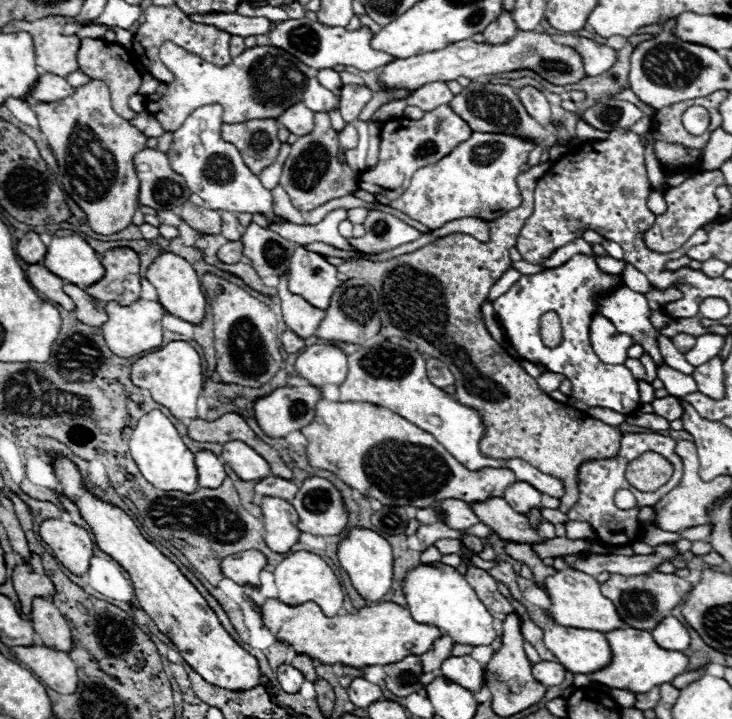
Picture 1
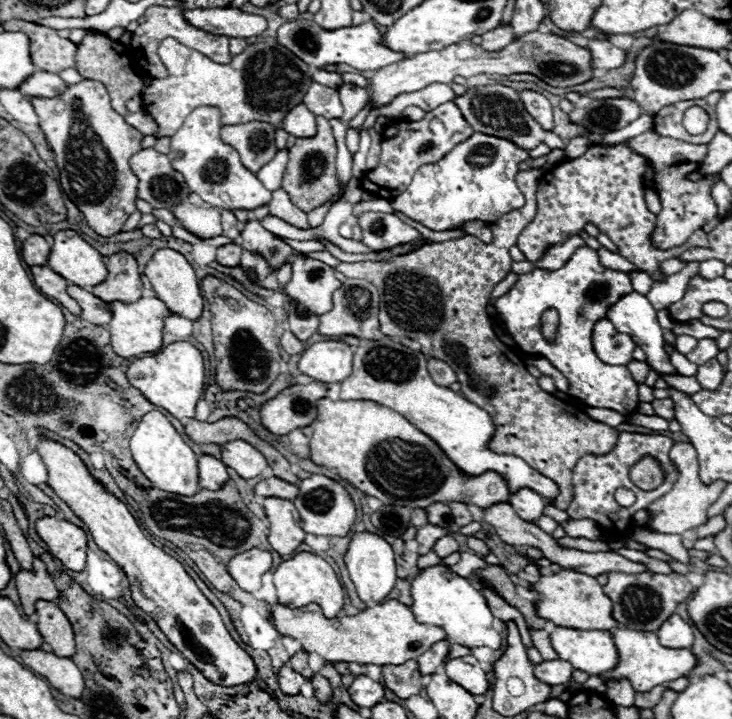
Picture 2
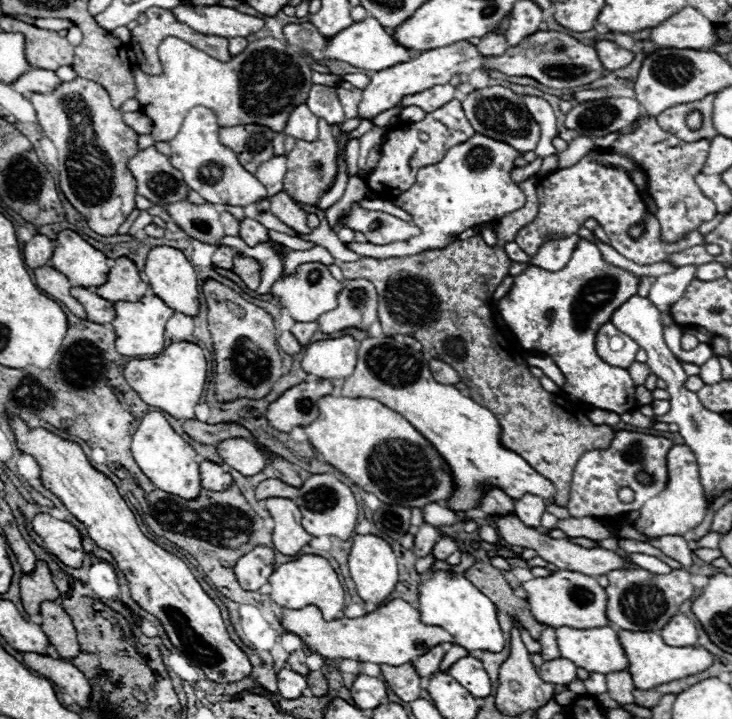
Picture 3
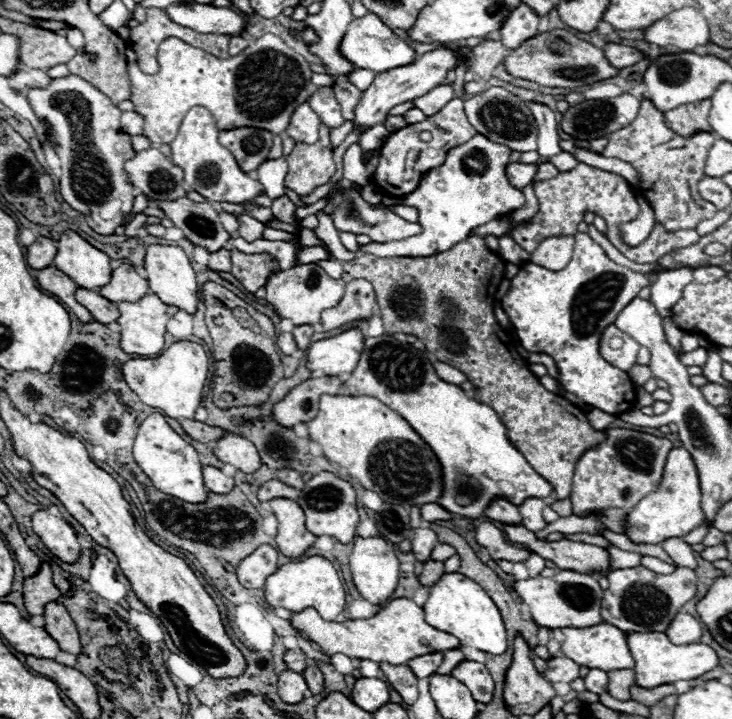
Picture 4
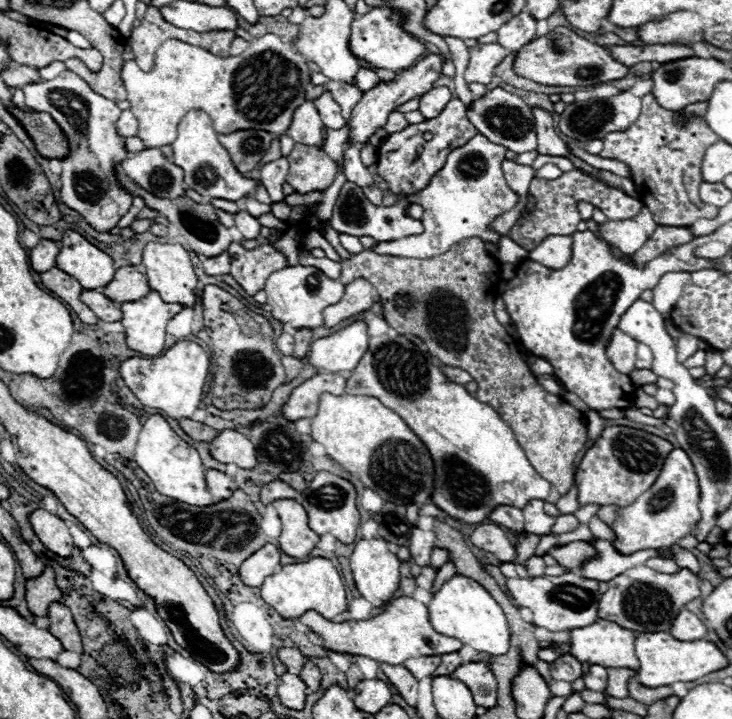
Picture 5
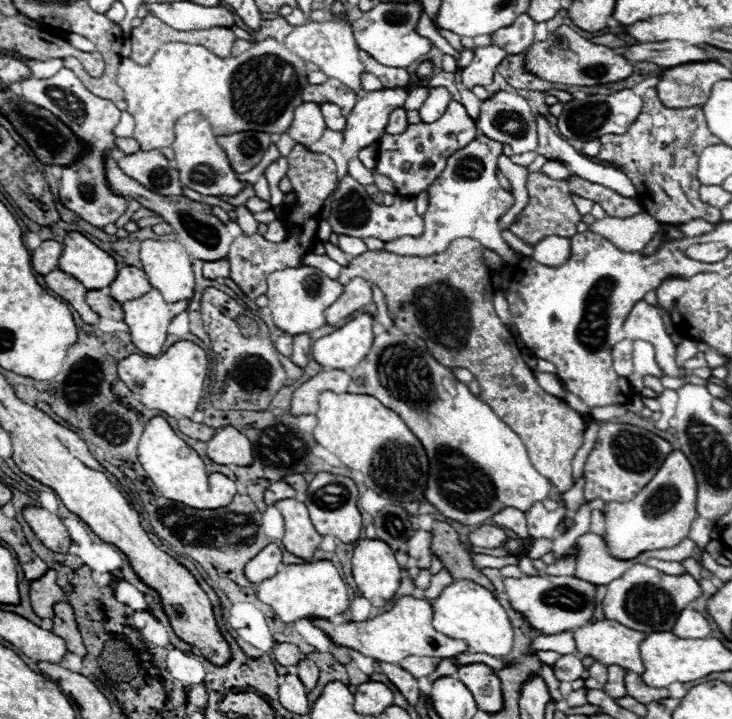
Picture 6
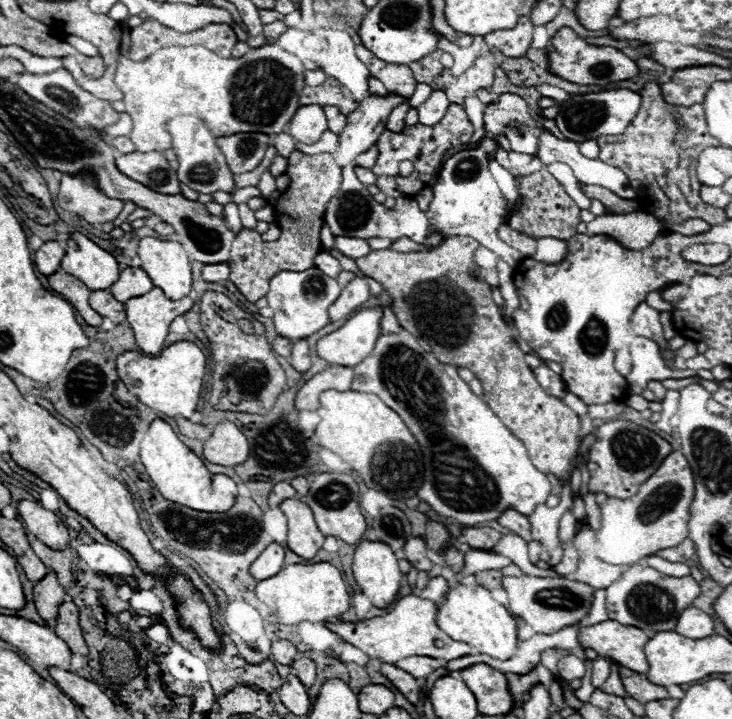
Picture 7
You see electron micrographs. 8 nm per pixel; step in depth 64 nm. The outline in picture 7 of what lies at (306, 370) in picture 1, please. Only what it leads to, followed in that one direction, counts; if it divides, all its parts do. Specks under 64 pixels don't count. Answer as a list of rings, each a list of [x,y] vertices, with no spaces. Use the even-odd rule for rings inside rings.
[[[368,308],[368,310],[360,310],[358,314],[354,314],[342,328],[334,330],[332,334],[320,338],[316,342],[316,352],[322,360],[328,362],[328,366],[346,366],[346,368],[354,368],[356,364],[360,364],[360,360],[364,360],[364,356],[368,356],[376,344],[376,338],[380,336],[380,316],[382,316],[382,308]]]

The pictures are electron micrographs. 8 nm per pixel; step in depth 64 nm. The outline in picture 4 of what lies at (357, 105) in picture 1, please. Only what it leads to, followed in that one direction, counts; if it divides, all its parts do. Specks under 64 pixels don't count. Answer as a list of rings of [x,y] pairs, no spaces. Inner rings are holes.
[[[344,76],[336,78],[332,90],[334,90],[336,100],[338,100],[340,106],[342,106],[342,116],[344,116],[346,120],[354,120],[354,108],[356,108],[356,104],[358,104],[362,92],[360,92],[356,86],[352,86]]]

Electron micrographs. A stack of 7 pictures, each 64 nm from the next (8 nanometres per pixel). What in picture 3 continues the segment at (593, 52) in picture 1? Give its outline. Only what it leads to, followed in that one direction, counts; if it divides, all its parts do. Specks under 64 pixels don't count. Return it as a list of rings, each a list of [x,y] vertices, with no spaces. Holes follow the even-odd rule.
[[[596,40],[594,42],[596,54],[600,56],[600,62],[604,64],[604,68],[608,70],[618,70],[624,68],[632,62],[634,54],[630,50],[624,50],[620,46],[616,46],[612,40]]]

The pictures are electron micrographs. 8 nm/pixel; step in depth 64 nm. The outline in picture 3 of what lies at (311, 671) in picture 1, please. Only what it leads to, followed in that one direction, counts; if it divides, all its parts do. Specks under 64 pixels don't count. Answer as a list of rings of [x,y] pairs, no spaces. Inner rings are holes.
[[[296,650],[288,656],[288,666],[294,670],[294,672],[300,672],[302,676],[308,674],[308,666],[306,666],[306,652],[304,650]],[[310,672],[306,676],[306,680],[308,680],[308,686],[310,686],[310,690],[312,690],[314,696],[320,698],[320,696],[328,694],[328,682],[326,682],[326,678],[324,678],[322,672]]]

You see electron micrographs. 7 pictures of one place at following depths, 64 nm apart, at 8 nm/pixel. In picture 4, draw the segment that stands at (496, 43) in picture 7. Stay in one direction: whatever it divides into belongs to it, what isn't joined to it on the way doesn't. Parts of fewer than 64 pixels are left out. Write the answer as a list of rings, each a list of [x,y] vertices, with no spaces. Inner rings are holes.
[[[522,2],[518,8],[514,8],[512,16],[508,16],[508,20],[500,28],[502,44],[510,50],[518,48],[524,40],[538,34],[538,22],[540,16],[528,4]]]

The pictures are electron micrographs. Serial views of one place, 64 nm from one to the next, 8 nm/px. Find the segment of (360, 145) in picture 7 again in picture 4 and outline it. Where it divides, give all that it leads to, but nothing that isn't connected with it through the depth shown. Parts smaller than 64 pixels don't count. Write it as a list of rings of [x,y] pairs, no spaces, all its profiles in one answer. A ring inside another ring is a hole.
[[[460,44],[458,50],[450,50],[450,48],[436,48],[432,52],[426,52],[422,54],[420,58],[416,58],[412,64],[406,64],[404,68],[392,68],[388,72],[380,72],[374,76],[374,82],[370,84],[368,90],[362,92],[362,98],[354,110],[354,124],[356,128],[364,128],[368,130],[370,126],[376,126],[376,124],[384,124],[386,120],[386,114],[390,108],[402,104],[402,102],[408,102],[416,96],[422,96],[424,92],[430,92],[432,88],[440,86],[444,80],[446,80],[446,72],[448,70],[454,70],[458,66],[458,60],[464,60],[466,66],[470,68],[472,66],[472,48]]]

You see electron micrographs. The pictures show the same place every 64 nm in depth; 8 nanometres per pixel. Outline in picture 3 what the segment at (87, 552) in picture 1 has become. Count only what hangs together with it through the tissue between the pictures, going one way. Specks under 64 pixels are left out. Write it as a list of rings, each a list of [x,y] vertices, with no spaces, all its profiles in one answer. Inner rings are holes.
[[[36,514],[32,520],[34,532],[44,540],[44,548],[54,554],[62,564],[80,568],[84,560],[82,534],[76,526],[64,520],[56,520],[50,514]]]

